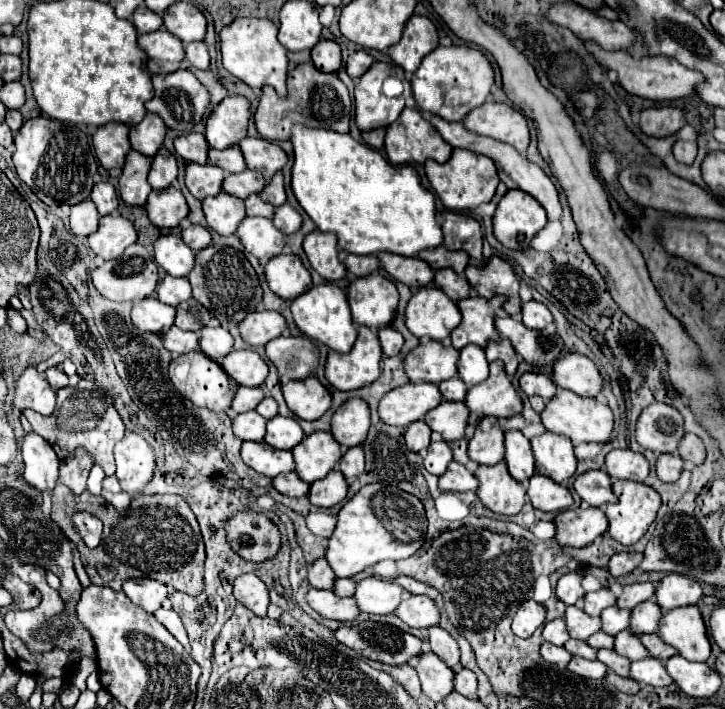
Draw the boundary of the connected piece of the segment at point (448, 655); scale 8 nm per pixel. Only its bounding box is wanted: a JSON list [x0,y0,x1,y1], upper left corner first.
[428,627,460,667]

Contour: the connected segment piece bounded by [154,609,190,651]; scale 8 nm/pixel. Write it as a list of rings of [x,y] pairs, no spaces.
[[[158,609],[156,613],[154,613],[154,617],[184,645],[184,649],[186,651],[190,651],[190,643],[188,643],[188,635],[186,635],[186,629],[184,629],[184,625],[182,625],[182,621],[180,621],[180,617],[172,611],[172,609]]]

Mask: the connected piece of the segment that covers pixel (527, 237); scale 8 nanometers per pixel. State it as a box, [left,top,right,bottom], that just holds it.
[494,189,546,249]

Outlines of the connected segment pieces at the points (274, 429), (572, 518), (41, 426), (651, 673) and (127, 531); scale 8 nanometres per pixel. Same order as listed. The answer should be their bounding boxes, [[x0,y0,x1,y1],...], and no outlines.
[[266,415,304,449],[554,507,608,547],[22,379,124,475],[630,657,672,687],[52,483,206,595]]

